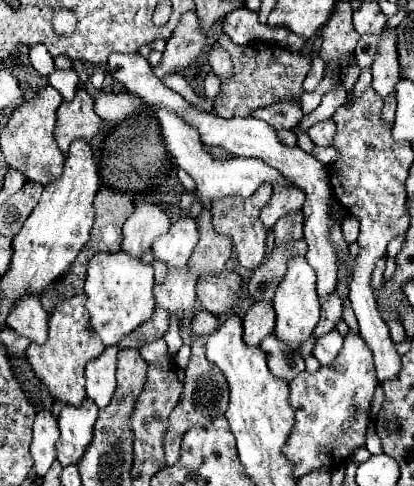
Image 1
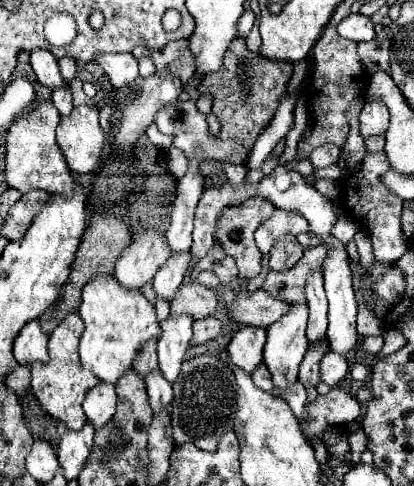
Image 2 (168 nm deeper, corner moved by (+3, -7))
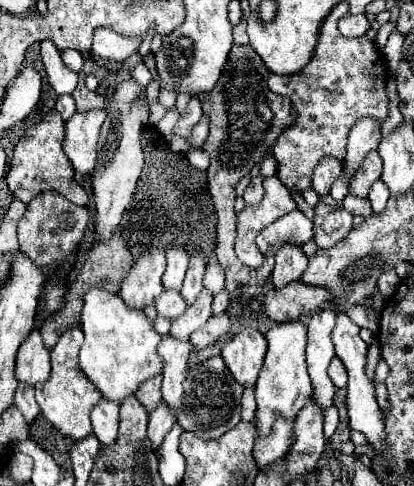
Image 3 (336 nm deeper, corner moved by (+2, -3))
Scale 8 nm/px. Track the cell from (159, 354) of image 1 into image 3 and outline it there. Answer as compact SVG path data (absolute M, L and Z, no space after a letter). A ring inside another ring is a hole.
M163 403L163 405L159 405L159 407L151 413L151 417L149 417L149 429L147 429L147 435L149 435L151 443L153 443L155 453L159 451L159 447L161 447L161 443L163 443L165 435L171 431L171 427L173 427L173 425L175 425L173 413L169 411L169 407L167 407L165 403Z

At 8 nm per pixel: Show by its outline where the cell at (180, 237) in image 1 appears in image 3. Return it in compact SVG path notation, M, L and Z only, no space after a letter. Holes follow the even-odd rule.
M163 291L163 295L157 297L155 307L157 307L157 315L173 321L173 319L177 319L177 317L183 315L185 301L181 299L179 291Z

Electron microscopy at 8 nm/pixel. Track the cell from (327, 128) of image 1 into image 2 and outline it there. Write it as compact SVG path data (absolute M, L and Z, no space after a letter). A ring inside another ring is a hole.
M324 143L324 145L316 147L316 151L310 153L312 167L328 167L328 165L336 163L338 157L340 157L340 149L334 143Z

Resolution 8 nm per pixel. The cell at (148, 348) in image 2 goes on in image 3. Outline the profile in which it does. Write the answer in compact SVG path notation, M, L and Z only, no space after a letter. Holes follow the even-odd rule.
M153 377L147 383L143 383L135 397L143 403L143 407L147 407L147 415L151 415L153 407L159 407L163 403L163 397L161 397L161 377Z

